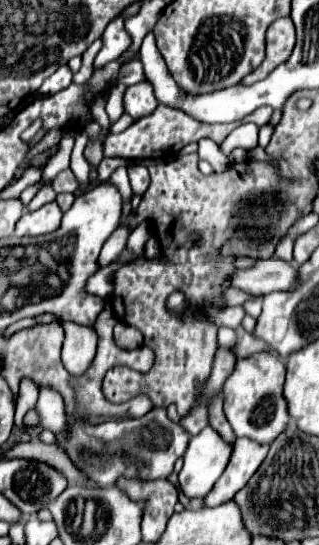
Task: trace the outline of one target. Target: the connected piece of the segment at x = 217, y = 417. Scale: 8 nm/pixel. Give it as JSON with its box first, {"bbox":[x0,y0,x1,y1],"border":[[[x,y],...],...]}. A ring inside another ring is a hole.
{"bbox":[209,396,237,444],"border":[[[215,396],[211,402],[209,402],[209,426],[229,444],[235,444],[237,436],[235,432],[231,430],[229,422],[225,420],[225,414],[223,414],[223,396]]]}

